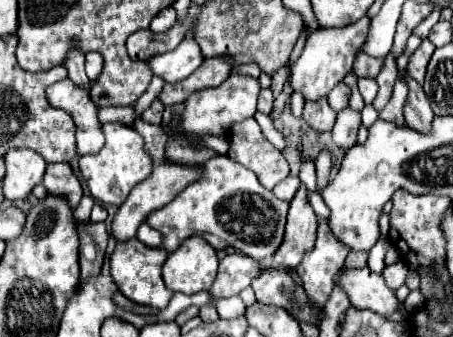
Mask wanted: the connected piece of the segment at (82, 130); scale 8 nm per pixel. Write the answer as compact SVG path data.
M62 79L46 89L52 107L68 111L76 123L76 155L94 155L104 147L102 129L96 117L98 105L92 103L88 93L74 87L70 79Z

